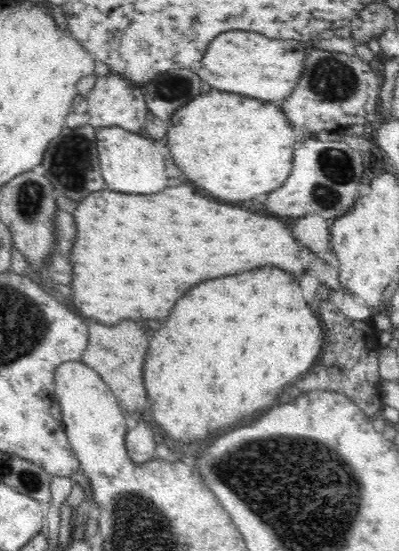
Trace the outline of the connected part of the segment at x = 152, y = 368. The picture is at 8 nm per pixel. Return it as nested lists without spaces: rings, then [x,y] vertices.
[[[261,268],[257,272],[247,272],[247,274],[241,274],[241,276],[211,280],[211,282],[195,286],[193,290],[189,290],[175,304],[175,308],[173,308],[171,316],[167,318],[167,322],[157,332],[154,332],[153,338],[149,338],[148,341],[149,346],[147,354],[145,354],[145,362],[143,362],[144,385],[148,394],[148,410],[153,412],[155,422],[165,432],[169,432],[171,438],[187,444],[187,442],[207,442],[207,440],[211,440],[211,436],[219,434],[221,430],[237,428],[245,420],[253,420],[263,410],[271,408],[277,402],[277,396],[284,391],[283,388],[287,384],[295,383],[305,372],[309,372],[311,366],[320,358],[321,346],[324,344],[324,327],[305,301],[303,290],[299,286],[299,279],[293,278],[288,272],[285,274],[277,268]]]

